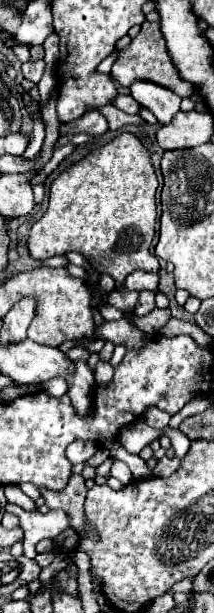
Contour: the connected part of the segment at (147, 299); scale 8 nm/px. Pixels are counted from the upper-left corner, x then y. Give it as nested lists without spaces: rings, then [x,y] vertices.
[[[141,291],[139,293],[139,301],[137,301],[133,313],[137,317],[143,317],[143,315],[147,315],[153,309],[155,309],[155,293],[153,291]]]

